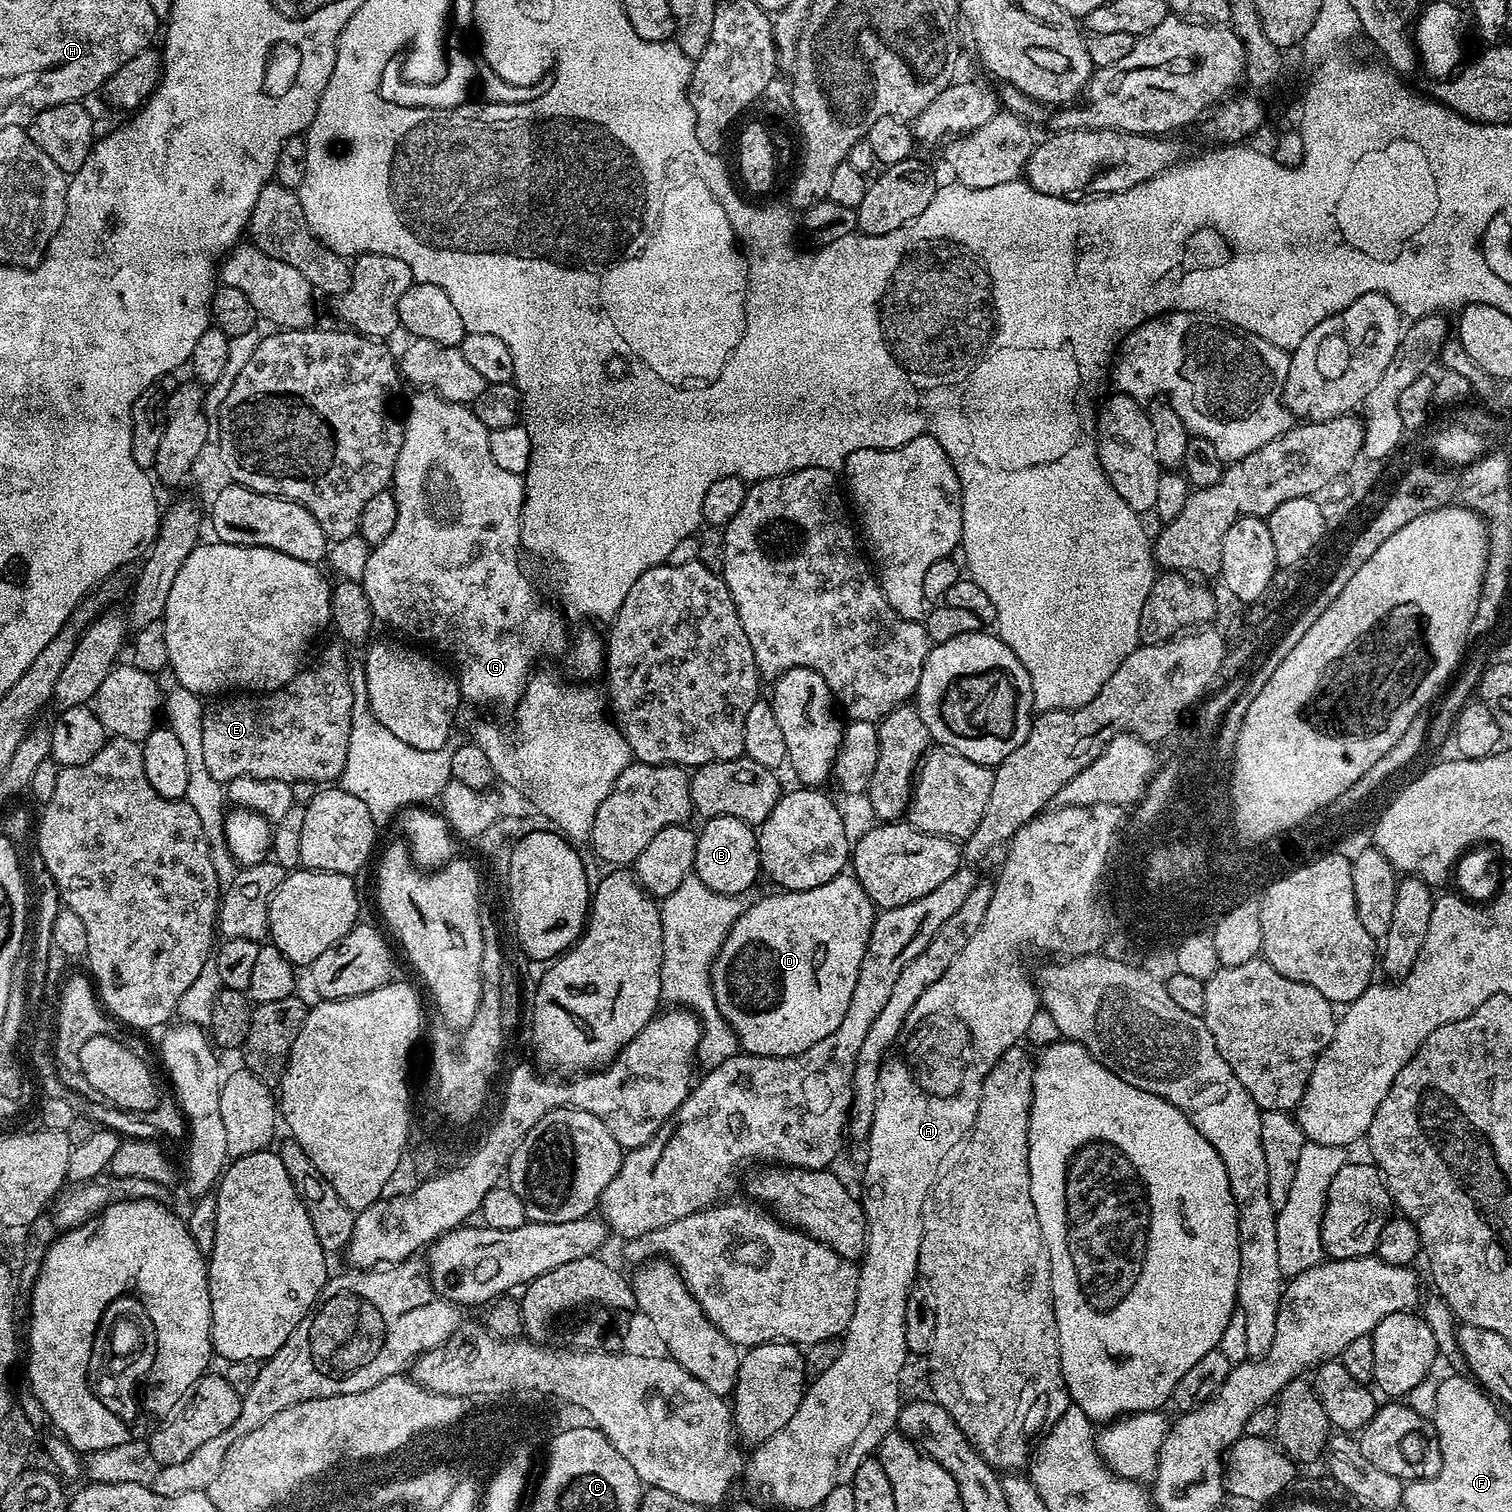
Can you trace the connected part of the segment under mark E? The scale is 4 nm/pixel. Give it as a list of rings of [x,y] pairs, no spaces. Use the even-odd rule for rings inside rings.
[[[336,644],[330,645],[321,654],[317,664],[301,667],[285,688],[263,694],[232,694],[212,702],[217,704],[209,703],[205,707],[202,754],[206,767],[218,783],[227,785],[228,781],[239,776],[274,778],[290,785],[299,780],[309,780],[318,786],[339,781],[346,766],[346,750],[350,750],[352,687],[348,677],[349,657],[344,657],[345,649]]]

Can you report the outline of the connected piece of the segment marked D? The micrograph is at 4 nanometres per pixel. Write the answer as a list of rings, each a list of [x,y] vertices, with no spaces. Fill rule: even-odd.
[[[851,874],[835,876],[830,882],[822,882],[822,886],[814,886],[810,890],[802,890],[801,892],[776,890],[773,896],[764,896],[761,900],[754,901],[753,904],[751,901],[745,907],[744,913],[738,918],[738,922],[734,922],[734,926],[726,934],[724,945],[714,958],[710,982],[712,983],[714,1002],[718,1002],[718,1010],[722,1014],[722,1018],[734,1030],[736,1040],[747,1055],[797,1056],[806,1050],[810,1050],[810,1046],[822,1042],[822,1038],[834,1034],[834,1030],[838,1030],[842,1018],[846,1018],[846,1010],[850,1006],[854,986],[858,982],[858,970],[862,966],[862,958],[866,954],[870,930],[877,915],[876,905],[872,903],[872,899],[866,894],[866,890],[862,890],[862,886]]]

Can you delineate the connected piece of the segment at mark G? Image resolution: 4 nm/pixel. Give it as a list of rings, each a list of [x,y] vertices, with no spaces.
[[[416,390],[413,393],[412,401],[408,404],[408,413],[403,413],[402,416],[404,426],[402,450],[398,450],[398,462],[394,466],[390,485],[390,491],[394,494],[398,506],[398,519],[394,522],[394,531],[381,544],[375,545],[369,551],[362,581],[366,598],[370,598],[372,615],[379,623],[381,620],[382,623],[405,632],[409,636],[407,637],[409,641],[417,640],[417,642],[412,641],[417,645],[433,644],[441,652],[439,653],[441,657],[448,656],[447,663],[454,669],[456,681],[460,683],[461,697],[467,703],[469,700],[472,704],[489,704],[492,708],[512,710],[522,698],[529,676],[533,675],[532,663],[542,659],[543,656],[556,656],[564,648],[565,617],[555,607],[552,609],[548,604],[540,604],[527,574],[520,569],[520,556],[522,557],[520,515],[524,505],[524,478],[518,474],[510,474],[510,470],[502,470],[502,466],[494,462],[494,457],[490,455],[488,428],[482,426],[482,422],[478,422],[471,407],[443,400],[436,392]]]

